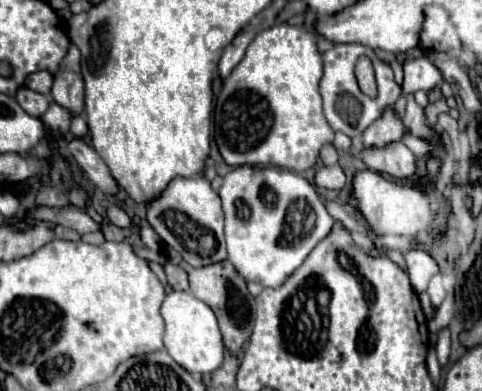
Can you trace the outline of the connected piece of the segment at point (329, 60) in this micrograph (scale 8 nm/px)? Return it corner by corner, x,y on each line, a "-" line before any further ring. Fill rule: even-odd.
334,44
334,48
330,48
328,52
322,54
324,58
324,76
320,80
320,94
324,100
324,116
328,120
328,124
332,126
334,132
344,132
350,138
360,136
374,120
378,120
382,116
382,112
386,108
390,108
398,96
400,96
400,86
394,82
394,72
392,68
382,62
372,48
362,46
362,44
-
360,56
368,56
374,64
376,70
376,82
378,82
378,96
370,98
366,94
360,92
356,76
354,76
354,62

